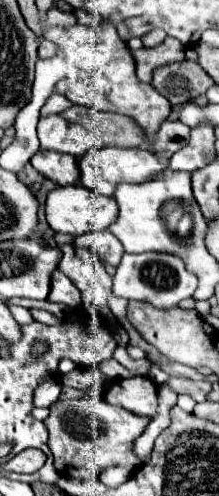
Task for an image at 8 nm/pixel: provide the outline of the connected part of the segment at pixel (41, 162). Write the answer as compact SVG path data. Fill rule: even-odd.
M37 151L31 159L31 165L47 179L57 185L75 185L79 183L79 167L73 155L57 151Z

